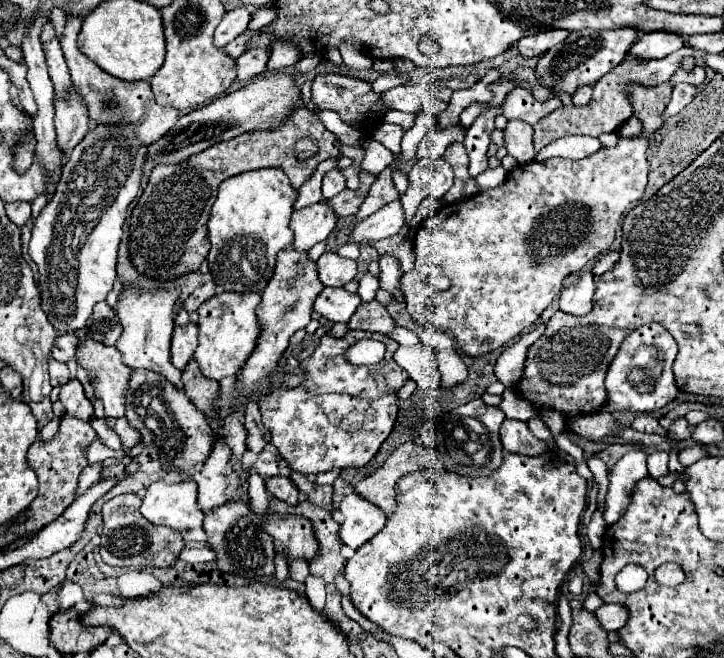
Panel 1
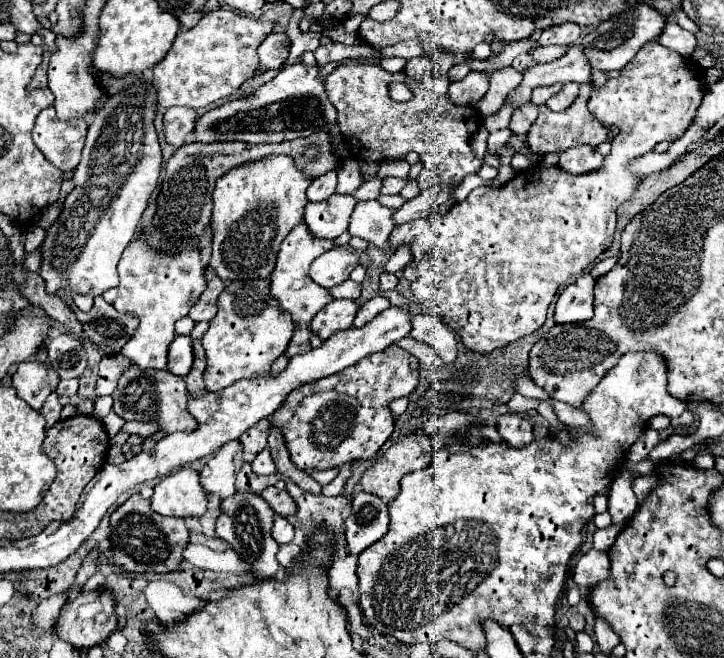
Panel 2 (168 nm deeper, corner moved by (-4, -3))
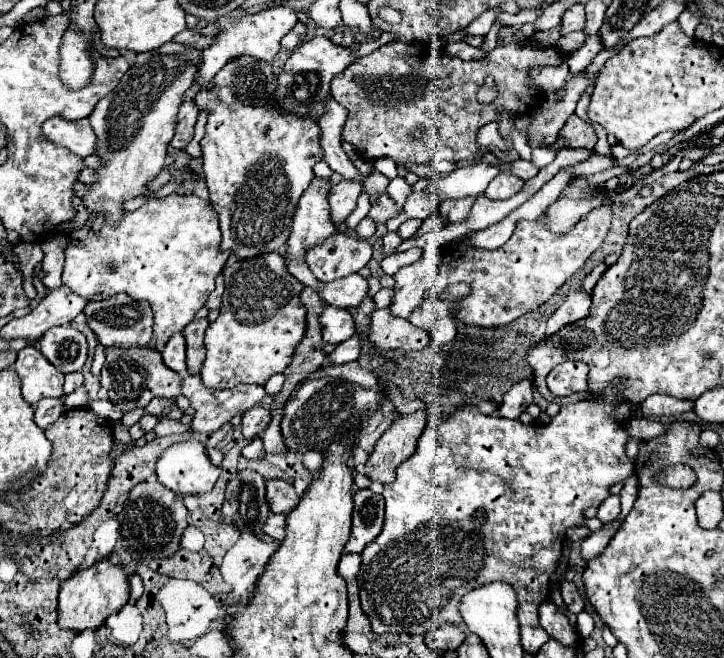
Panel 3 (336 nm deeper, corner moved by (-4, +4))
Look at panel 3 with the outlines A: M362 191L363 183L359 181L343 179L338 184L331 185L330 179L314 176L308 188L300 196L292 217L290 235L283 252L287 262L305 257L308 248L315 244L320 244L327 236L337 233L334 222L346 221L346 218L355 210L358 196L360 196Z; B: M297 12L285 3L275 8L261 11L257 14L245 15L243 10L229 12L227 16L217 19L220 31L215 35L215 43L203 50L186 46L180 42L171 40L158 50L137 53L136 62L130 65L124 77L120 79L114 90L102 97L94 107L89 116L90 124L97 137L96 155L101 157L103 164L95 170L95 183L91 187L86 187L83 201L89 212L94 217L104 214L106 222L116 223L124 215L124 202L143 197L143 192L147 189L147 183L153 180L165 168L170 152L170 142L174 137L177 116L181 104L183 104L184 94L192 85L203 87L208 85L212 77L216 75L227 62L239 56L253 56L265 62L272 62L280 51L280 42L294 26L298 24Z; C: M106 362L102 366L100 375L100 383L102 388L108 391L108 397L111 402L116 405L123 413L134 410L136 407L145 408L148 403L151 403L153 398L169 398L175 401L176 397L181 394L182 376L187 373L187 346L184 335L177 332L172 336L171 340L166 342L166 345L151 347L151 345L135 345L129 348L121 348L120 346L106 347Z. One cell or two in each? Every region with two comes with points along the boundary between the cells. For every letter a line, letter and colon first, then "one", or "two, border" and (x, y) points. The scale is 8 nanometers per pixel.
A: two, border (331, 185), (327, 199), (329, 206), (328, 216), (333, 222)
B: two, border (201, 50), (199, 67), (194, 74), (194, 84)
C: two, border (160, 348), (160, 358), (181, 376)

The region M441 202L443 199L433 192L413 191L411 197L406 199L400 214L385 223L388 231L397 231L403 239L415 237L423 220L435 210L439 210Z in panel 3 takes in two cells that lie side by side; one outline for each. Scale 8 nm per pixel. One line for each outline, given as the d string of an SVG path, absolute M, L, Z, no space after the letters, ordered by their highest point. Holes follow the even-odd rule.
M413 191L411 197L406 199L400 214L390 218L385 223L388 231L397 231L399 226L407 219L425 220L432 212L439 210L441 202L443 202L443 199L433 192Z
M407 219L406 222L403 222L397 230L397 234L400 235L403 239L408 239L415 237L418 233L418 229L422 226L423 221L419 219Z

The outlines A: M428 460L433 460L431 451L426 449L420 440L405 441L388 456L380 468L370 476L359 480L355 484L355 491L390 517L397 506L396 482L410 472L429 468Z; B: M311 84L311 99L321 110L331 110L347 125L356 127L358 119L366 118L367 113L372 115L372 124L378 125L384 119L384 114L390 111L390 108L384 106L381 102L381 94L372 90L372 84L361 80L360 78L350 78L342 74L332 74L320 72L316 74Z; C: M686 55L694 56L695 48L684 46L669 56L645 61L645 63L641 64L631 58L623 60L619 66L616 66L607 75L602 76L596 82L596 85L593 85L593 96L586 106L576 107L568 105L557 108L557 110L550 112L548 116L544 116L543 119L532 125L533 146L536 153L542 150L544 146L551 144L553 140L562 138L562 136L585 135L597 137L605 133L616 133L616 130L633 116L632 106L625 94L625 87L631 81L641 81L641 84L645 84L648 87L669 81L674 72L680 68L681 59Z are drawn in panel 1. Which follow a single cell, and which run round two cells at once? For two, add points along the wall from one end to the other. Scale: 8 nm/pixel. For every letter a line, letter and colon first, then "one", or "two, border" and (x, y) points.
A: one
B: one
C: one

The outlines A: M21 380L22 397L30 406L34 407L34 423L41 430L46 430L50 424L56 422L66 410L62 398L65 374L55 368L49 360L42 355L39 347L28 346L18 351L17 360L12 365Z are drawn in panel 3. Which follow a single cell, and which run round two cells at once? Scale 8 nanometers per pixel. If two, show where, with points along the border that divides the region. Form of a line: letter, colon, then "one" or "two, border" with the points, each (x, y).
A: two, border (61, 399), (43, 397), (34, 406)

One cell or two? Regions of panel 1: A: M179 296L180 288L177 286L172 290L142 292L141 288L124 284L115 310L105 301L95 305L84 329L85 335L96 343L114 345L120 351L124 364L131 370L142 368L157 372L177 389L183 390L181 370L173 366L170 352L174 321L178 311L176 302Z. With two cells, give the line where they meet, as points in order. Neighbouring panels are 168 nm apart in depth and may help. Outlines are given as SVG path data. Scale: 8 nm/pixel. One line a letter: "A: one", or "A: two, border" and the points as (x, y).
A: two, border (115, 310), (122, 329), (114, 344)

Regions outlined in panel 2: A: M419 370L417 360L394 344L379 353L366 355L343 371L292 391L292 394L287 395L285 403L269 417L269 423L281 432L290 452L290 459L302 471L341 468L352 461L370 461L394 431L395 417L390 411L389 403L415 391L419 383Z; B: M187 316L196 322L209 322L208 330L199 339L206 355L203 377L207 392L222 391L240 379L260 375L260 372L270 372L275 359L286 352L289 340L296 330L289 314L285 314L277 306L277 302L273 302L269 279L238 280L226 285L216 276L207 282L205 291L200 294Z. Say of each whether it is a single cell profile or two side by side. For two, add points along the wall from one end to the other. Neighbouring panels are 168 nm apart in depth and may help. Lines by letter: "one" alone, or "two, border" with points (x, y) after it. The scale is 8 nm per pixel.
A: one
B: two, border (226, 285), (219, 293), (215, 314), (209, 322)

